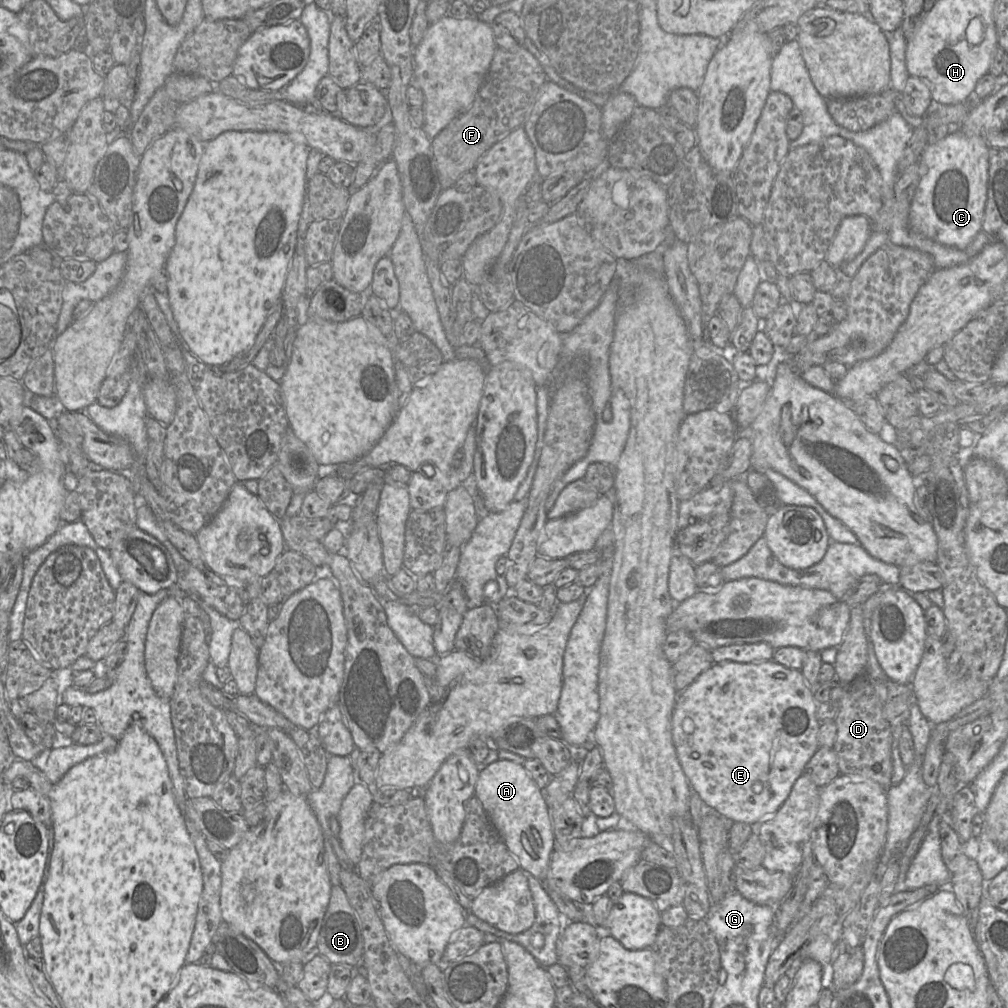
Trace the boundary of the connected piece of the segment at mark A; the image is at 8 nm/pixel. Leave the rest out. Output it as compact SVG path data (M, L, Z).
M497 760L479 771L474 796L482 804L508 850L517 859L520 869L530 872L544 884L559 912L571 921L583 921L580 907L553 886L545 884L551 854L555 849L555 838L542 790L523 765L509 760Z

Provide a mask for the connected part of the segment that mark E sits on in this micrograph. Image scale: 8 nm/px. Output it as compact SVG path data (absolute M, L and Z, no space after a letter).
M774 660L740 663L723 661L713 663L690 684L676 702L672 714L672 740L681 768L689 782L704 803L727 820L755 825L775 814L789 796L795 781L804 773L805 766L819 748L818 731L821 722L816 716L816 702L802 672L790 669Z

